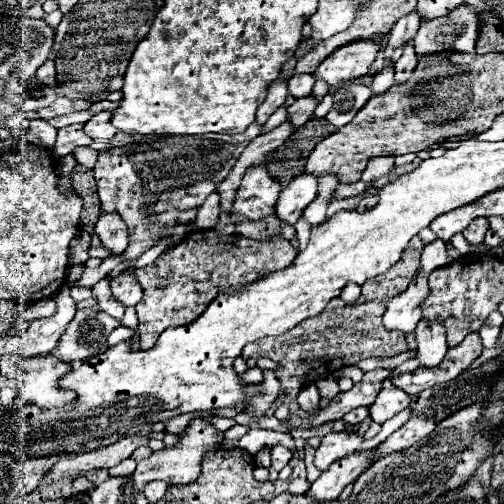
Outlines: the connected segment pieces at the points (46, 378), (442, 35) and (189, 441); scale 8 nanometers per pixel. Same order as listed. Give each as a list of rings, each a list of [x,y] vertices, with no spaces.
[[[39,355],[39,357],[25,357],[19,363],[19,379],[17,389],[23,397],[41,409],[65,409],[75,403],[73,391],[59,389],[59,377],[71,371],[71,365],[53,357],[53,355]]]
[[[459,5],[457,9],[453,9],[453,13],[421,25],[417,37],[413,39],[413,47],[417,55],[437,55],[437,53],[453,53],[453,51],[473,53],[477,35],[479,35],[479,15],[473,9],[469,9],[469,5]]]
[[[195,417],[189,427],[183,431],[183,435],[179,437],[179,441],[171,447],[163,447],[159,451],[153,451],[147,459],[137,463],[137,469],[133,473],[133,487],[135,491],[143,491],[143,487],[151,481],[171,481],[173,485],[179,483],[193,483],[197,481],[199,473],[201,473],[201,463],[203,457],[207,455],[209,449],[215,449],[219,443],[223,441],[223,433],[217,431],[211,421]]]

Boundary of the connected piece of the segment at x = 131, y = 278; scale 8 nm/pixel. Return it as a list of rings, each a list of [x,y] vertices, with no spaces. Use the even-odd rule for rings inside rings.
[[[127,265],[123,269],[123,273],[111,281],[113,297],[117,301],[121,301],[123,305],[137,305],[143,297],[143,289],[141,289],[141,285],[133,273],[135,273],[135,267]]]

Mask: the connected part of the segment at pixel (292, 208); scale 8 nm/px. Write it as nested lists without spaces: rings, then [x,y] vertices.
[[[303,173],[301,177],[295,177],[283,187],[275,203],[275,215],[287,225],[295,225],[303,209],[315,197],[317,197],[317,177],[313,177],[311,173]]]

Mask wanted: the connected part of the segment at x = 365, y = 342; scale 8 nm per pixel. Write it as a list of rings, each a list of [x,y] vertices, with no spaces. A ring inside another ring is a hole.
[[[413,237],[399,259],[399,273],[391,271],[391,275],[385,275],[387,277],[385,281],[377,279],[373,283],[365,283],[361,297],[353,305],[345,305],[343,309],[325,309],[325,313],[311,317],[309,321],[303,321],[303,325],[297,325],[297,329],[291,329],[287,335],[283,333],[279,337],[265,337],[261,341],[249,343],[243,349],[243,359],[269,357],[271,361],[275,361],[279,365],[275,377],[281,381],[281,389],[283,389],[279,397],[285,395],[295,397],[299,389],[303,389],[305,385],[311,385],[323,379],[323,375],[331,375],[341,367],[353,365],[369,357],[387,359],[405,353],[409,349],[405,341],[405,333],[385,329],[381,317],[387,309],[389,299],[405,291],[407,285],[411,283],[415,271],[419,269],[421,251],[423,251],[423,241],[419,237]]]

